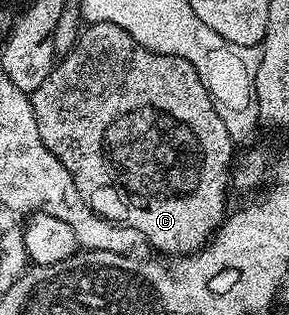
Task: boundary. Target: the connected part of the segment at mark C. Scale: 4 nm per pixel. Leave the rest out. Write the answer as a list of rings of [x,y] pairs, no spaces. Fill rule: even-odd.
[[[97,21],[86,26],[87,30],[78,34],[75,46],[56,64],[50,75],[37,87],[35,93],[30,94],[31,106],[37,119],[37,131],[41,135],[41,143],[61,159],[65,171],[73,175],[73,183],[77,183],[77,191],[81,191],[81,199],[93,207],[97,215],[118,225],[133,227],[133,231],[141,231],[148,246],[163,255],[186,255],[202,249],[215,235],[215,230],[223,224],[228,216],[227,185],[229,189],[229,174],[232,172],[233,156],[231,152],[237,149],[229,131],[225,131],[225,123],[221,123],[221,115],[217,115],[217,105],[209,95],[201,75],[197,75],[197,67],[189,63],[189,59],[181,59],[177,55],[168,53],[154,53],[146,49],[129,31],[117,27],[113,23]]]

